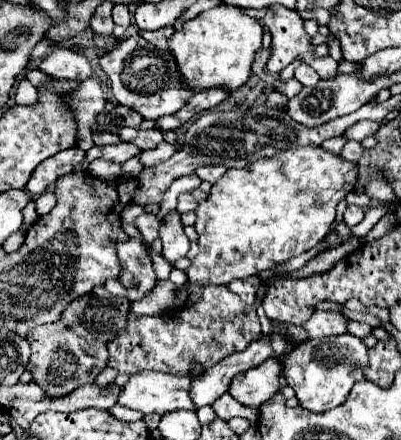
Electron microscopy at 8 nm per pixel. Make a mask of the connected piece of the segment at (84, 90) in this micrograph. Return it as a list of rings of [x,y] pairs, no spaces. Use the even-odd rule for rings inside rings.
[[[93,77],[83,81],[73,95],[67,95],[67,105],[73,111],[79,125],[79,145],[77,145],[79,149],[89,151],[93,147],[91,125],[95,123],[97,115],[103,111],[105,103],[107,99],[103,95],[103,89],[99,81],[95,81]]]

